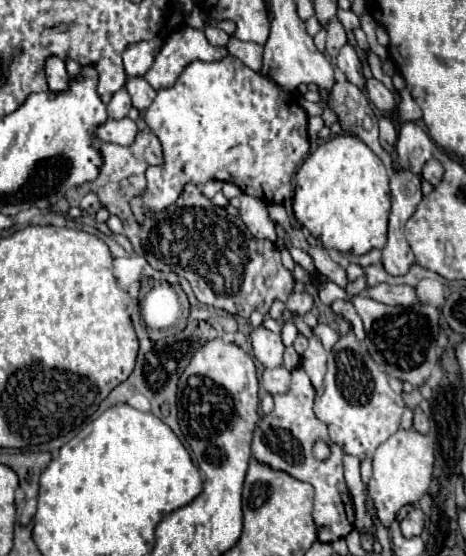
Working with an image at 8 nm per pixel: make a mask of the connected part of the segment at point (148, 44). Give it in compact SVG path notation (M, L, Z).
M154 37L150 41L134 43L124 51L124 71L126 71L128 79L146 75L146 71L154 63L154 57L162 49L162 43L164 41L160 37Z

